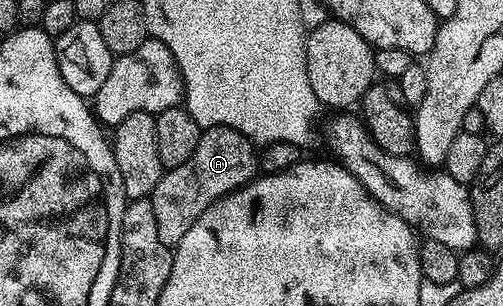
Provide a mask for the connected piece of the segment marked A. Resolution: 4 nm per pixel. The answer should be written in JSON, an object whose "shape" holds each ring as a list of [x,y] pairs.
{"shape":[[[212,127],[202,130],[200,143],[196,143],[196,151],[180,167],[172,167],[163,172],[160,183],[156,183],[149,199],[152,203],[152,211],[156,215],[156,232],[160,234],[160,243],[176,247],[180,239],[184,239],[186,232],[192,228],[192,223],[212,207],[221,197],[227,197],[232,191],[244,187],[253,181],[260,169],[260,153],[254,142],[249,141],[240,131],[232,131],[228,127]]]}

